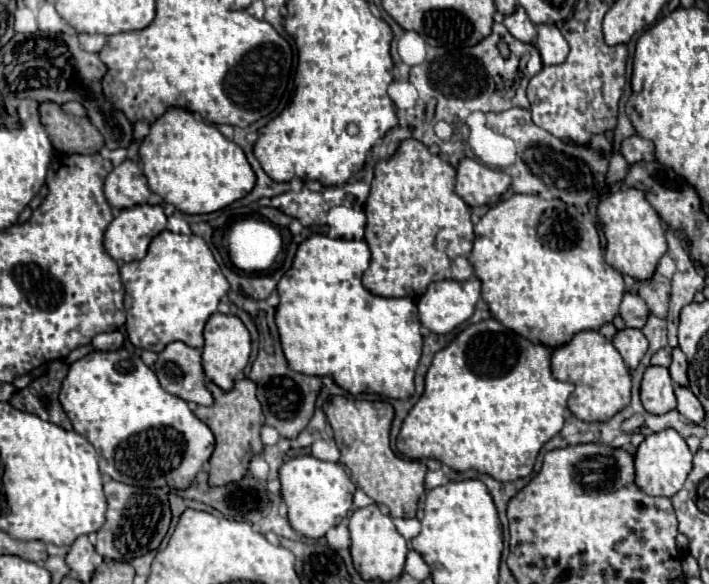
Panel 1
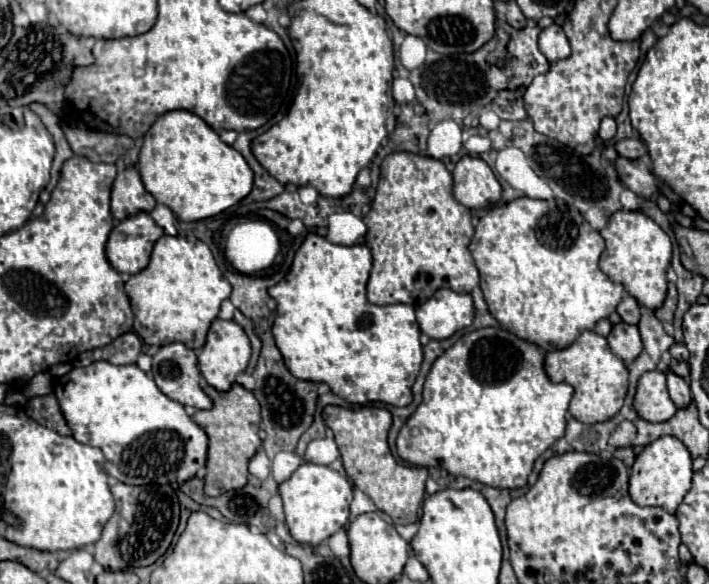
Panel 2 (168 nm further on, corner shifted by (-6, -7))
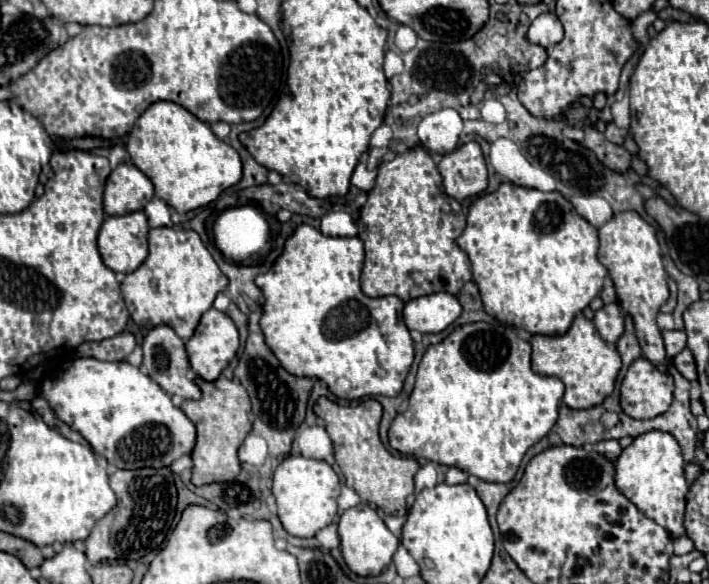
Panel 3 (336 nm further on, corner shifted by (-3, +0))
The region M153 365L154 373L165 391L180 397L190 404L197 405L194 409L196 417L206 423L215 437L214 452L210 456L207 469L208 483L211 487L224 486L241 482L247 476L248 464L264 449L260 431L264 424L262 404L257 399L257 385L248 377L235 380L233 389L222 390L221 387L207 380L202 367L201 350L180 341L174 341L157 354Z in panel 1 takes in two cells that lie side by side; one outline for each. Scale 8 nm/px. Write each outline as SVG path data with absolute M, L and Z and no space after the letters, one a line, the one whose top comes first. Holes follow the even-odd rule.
M174 341L157 355L153 370L165 391L197 406L214 404L206 387L201 350Z
M248 377L235 380L233 389L222 390L221 387L207 380L206 387L212 393L214 404L212 406L197 406L194 409L196 417L206 423L215 437L214 452L210 456L207 469L208 483L211 487L224 486L241 482L247 476L248 464L264 449L260 431L264 424L262 404L257 399L257 385Z

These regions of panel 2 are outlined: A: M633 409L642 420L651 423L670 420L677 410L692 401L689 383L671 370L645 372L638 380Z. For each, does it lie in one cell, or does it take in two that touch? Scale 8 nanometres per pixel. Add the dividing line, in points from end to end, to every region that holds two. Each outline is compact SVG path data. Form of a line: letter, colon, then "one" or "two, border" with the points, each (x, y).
A: two, border (665, 372), (665, 385), (669, 398), (678, 408)

